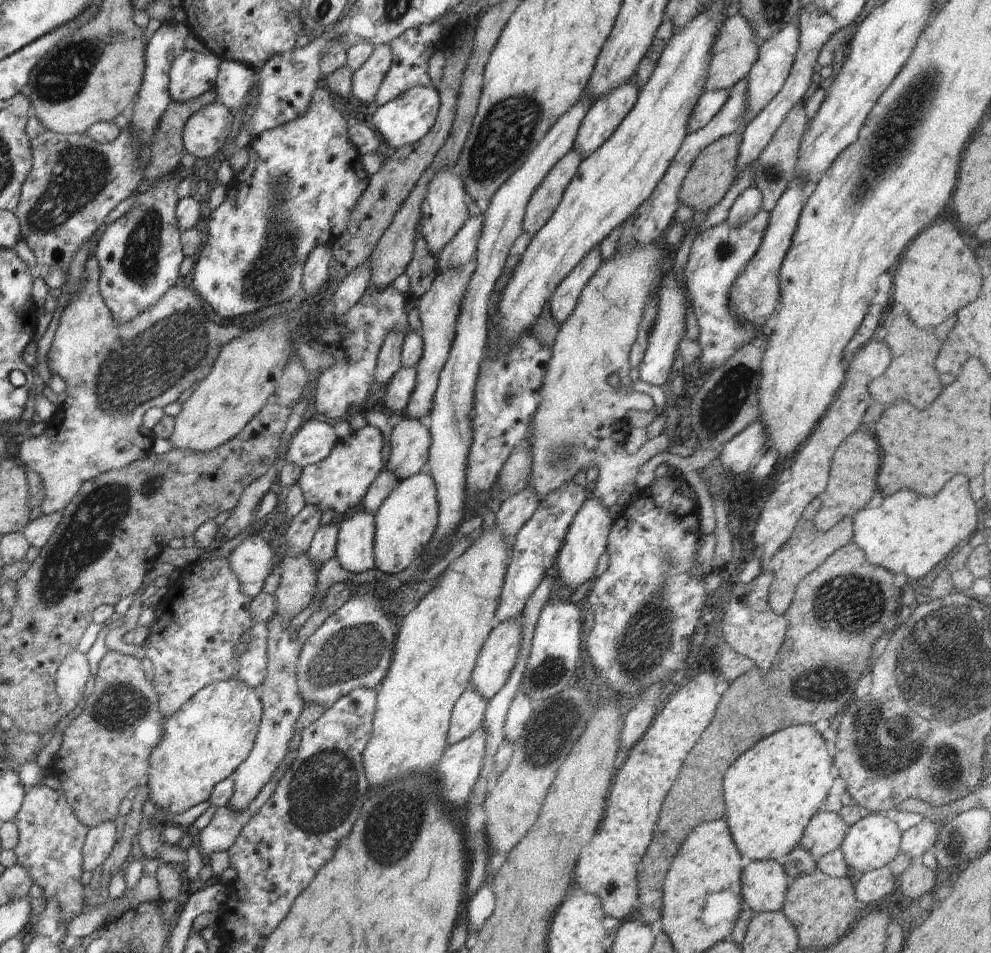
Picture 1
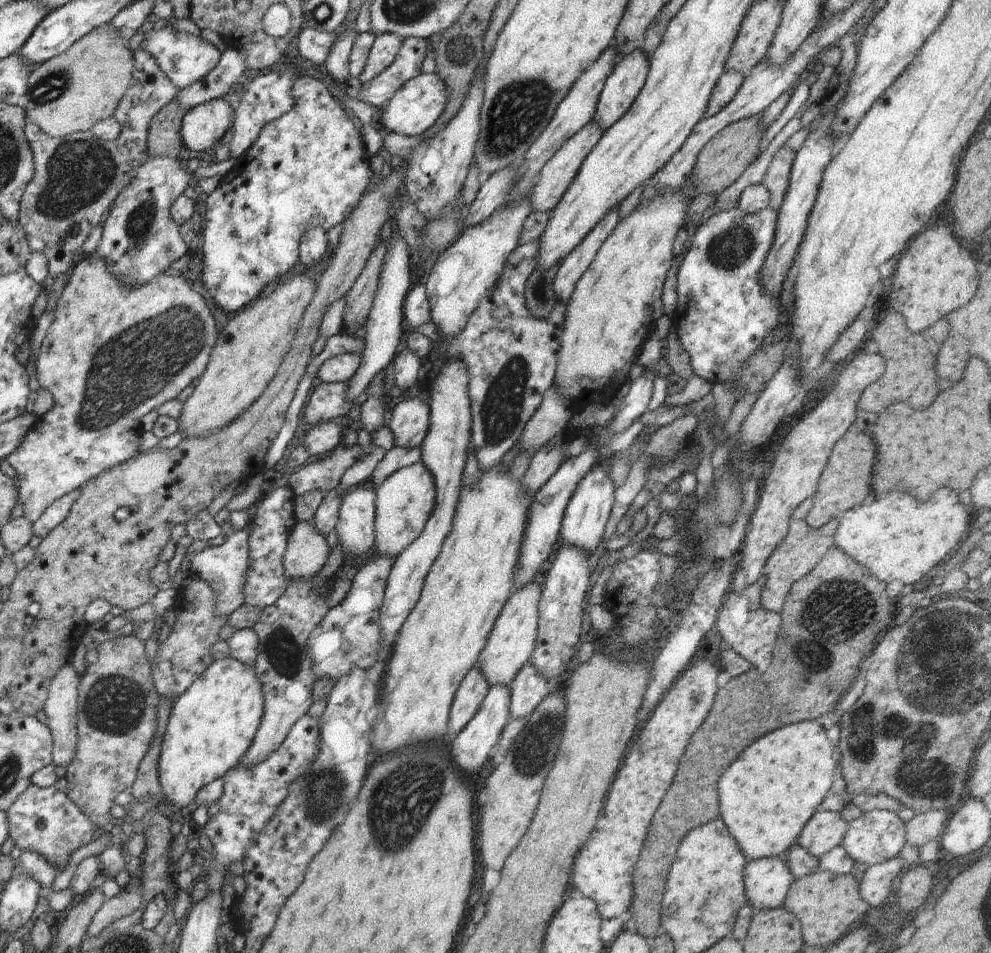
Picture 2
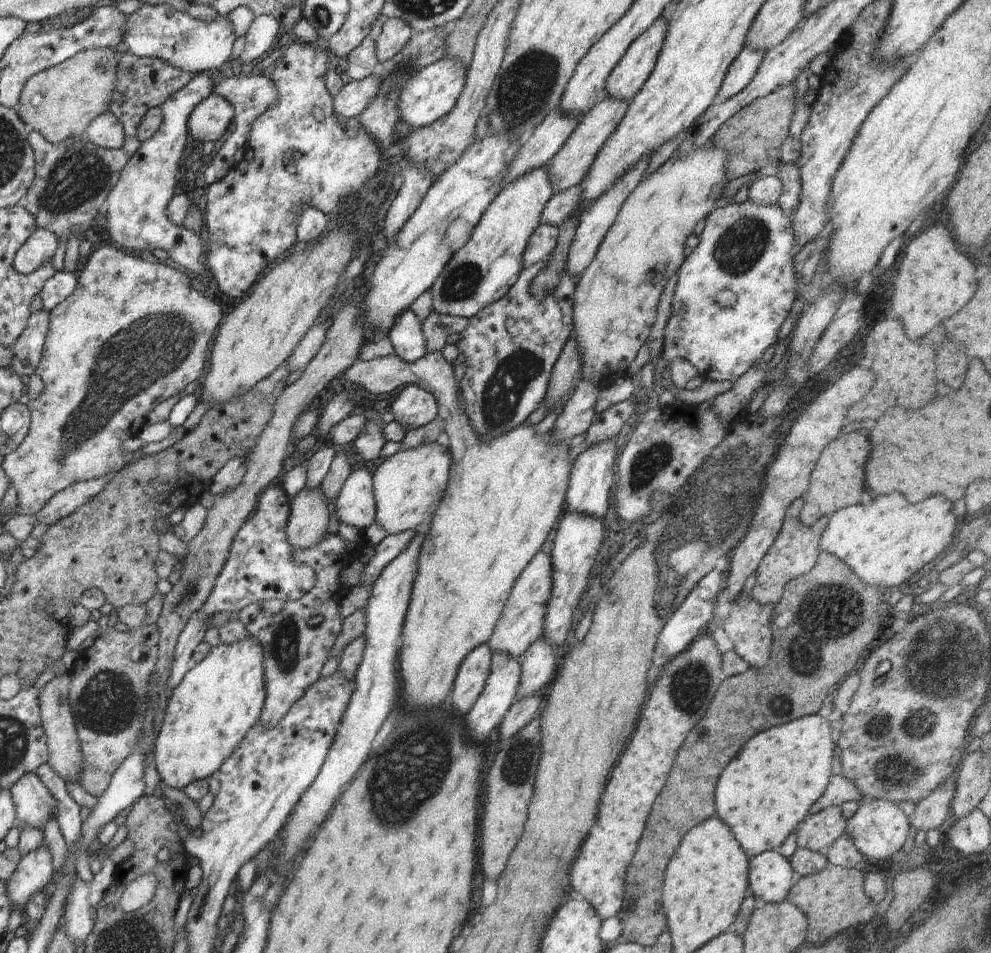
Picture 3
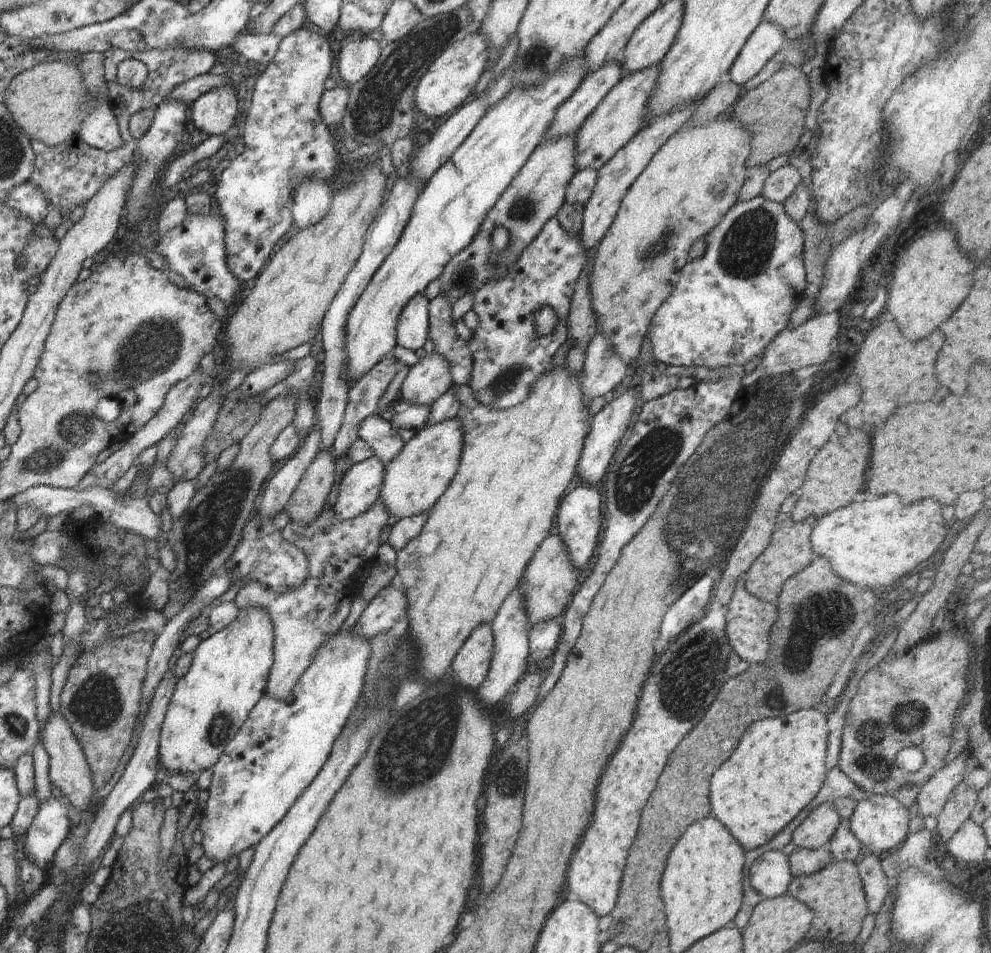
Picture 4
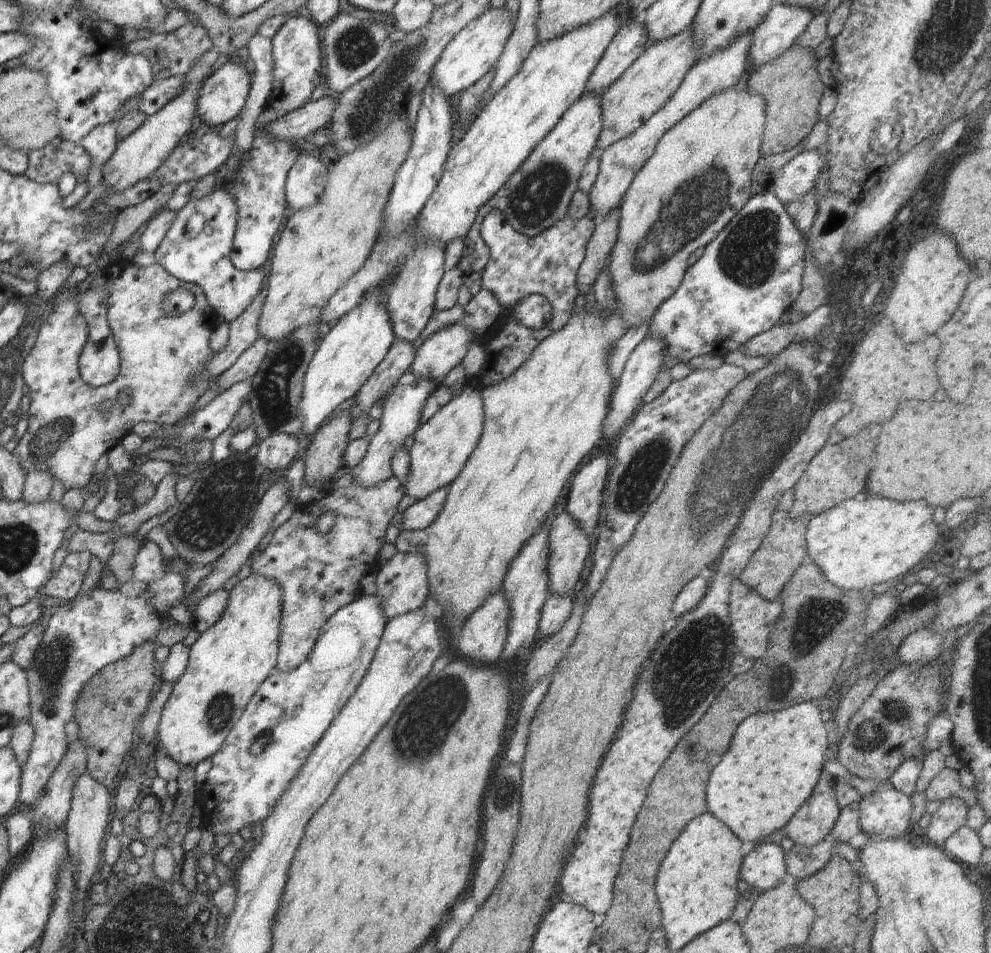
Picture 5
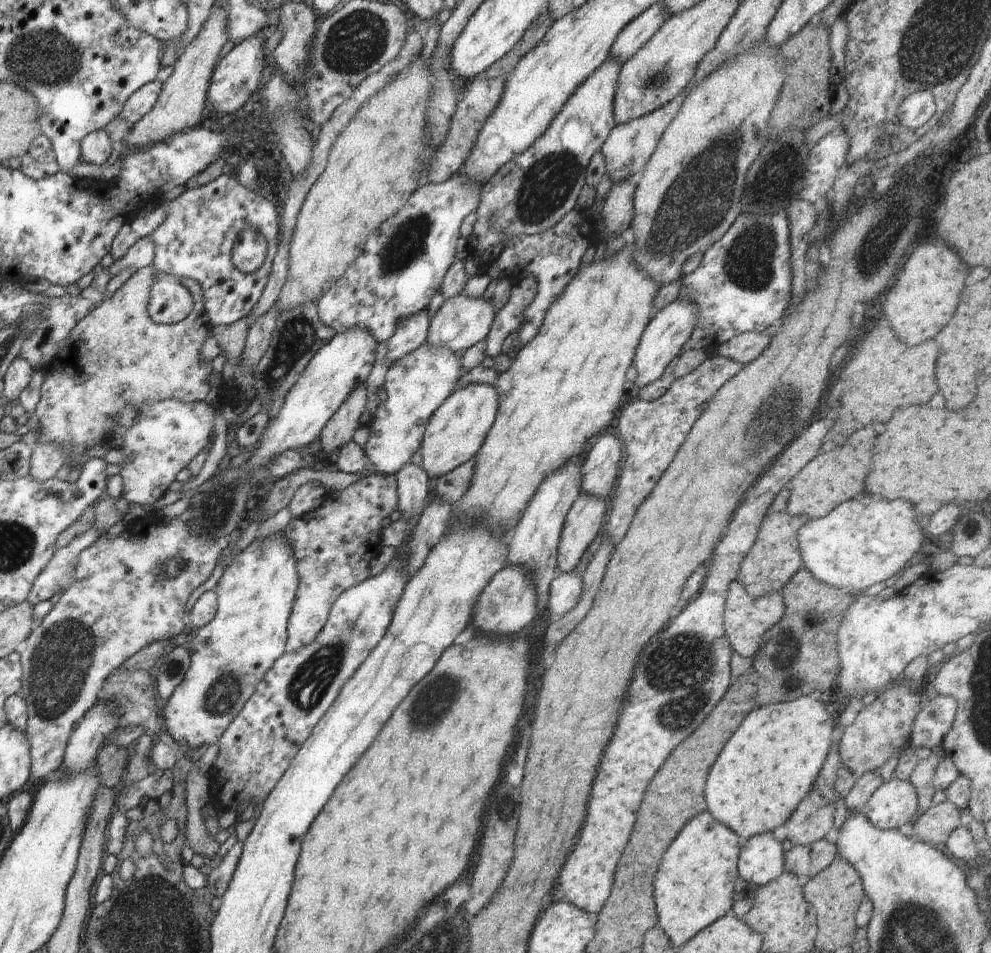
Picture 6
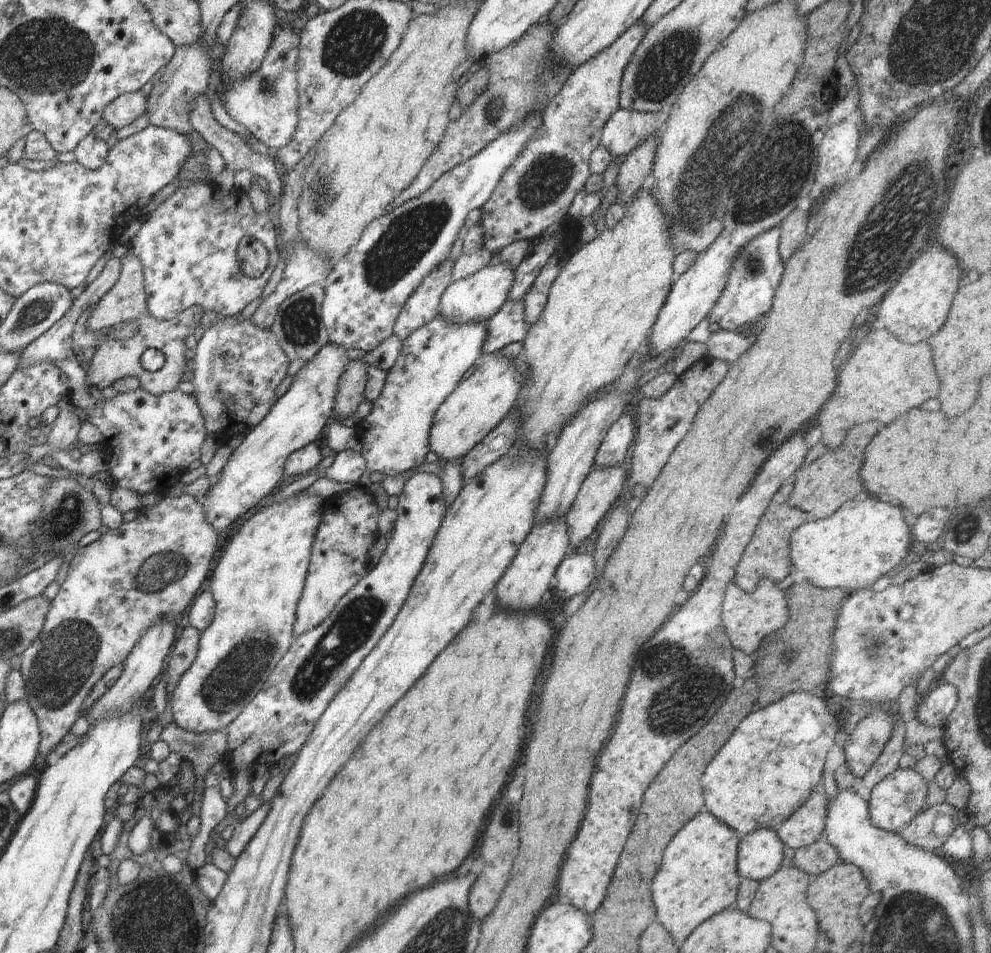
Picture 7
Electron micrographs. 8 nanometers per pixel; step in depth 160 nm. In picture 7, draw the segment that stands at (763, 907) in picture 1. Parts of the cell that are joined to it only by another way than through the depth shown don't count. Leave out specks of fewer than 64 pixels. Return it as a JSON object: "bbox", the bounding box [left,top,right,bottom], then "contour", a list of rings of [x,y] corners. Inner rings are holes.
{"bbox":[737,829,784,880],"contour":[[[758,829],[739,839],[737,871],[742,878],[766,880],[784,859],[784,844],[773,829]]]}

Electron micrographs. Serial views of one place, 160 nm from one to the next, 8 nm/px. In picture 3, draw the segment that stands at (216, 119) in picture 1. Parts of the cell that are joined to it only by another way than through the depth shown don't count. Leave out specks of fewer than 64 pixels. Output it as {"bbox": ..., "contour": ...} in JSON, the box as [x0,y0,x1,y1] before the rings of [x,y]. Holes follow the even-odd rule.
{"bbox":[189,94,235,142],"contour":[[[211,94],[191,112],[189,136],[198,142],[216,142],[235,118],[235,108],[222,95]]]}

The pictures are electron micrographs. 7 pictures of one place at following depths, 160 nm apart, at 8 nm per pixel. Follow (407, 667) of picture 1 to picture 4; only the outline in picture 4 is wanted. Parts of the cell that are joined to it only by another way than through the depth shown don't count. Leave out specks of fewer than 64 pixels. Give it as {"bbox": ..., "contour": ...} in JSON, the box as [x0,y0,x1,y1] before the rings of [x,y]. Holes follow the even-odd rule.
{"bbox":[395,365,589,682],"contour":[[[564,365],[558,370],[550,369],[531,386],[530,396],[522,404],[503,411],[497,411],[486,405],[478,404],[477,400],[474,400],[468,385],[457,385],[454,382],[451,384],[451,388],[455,391],[455,399],[459,402],[459,411],[455,418],[461,424],[461,431],[463,432],[459,465],[446,492],[428,510],[422,532],[416,538],[413,538],[400,552],[397,552],[395,565],[397,582],[405,589],[407,598],[408,630],[412,634],[412,638],[414,638],[414,652],[418,653],[415,662],[415,668],[419,671],[418,678],[424,678],[428,682],[438,682],[440,678],[445,677],[445,674],[451,668],[452,661],[455,660],[456,653],[468,640],[472,631],[480,624],[491,624],[507,596],[518,586],[526,570],[526,565],[530,562],[536,550],[538,550],[540,543],[550,536],[552,520],[554,520],[554,516],[557,514],[556,508],[558,508],[570,488],[575,485],[576,467],[583,449],[584,439],[587,435],[586,420],[589,407],[583,405],[580,383],[579,375],[571,378]]]}

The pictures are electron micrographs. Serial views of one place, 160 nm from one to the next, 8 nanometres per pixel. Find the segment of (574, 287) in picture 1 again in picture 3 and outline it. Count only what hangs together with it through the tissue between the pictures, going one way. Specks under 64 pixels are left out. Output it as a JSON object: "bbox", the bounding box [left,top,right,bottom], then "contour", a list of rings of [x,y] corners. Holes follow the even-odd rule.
{"bbox":[564,155,650,278],"contour":[[[650,155],[641,160],[640,163],[629,169],[620,179],[617,180],[615,186],[609,191],[603,193],[600,198],[597,198],[593,203],[590,203],[585,208],[579,218],[574,240],[569,248],[569,255],[565,264],[564,272],[568,273],[572,278],[580,277],[581,274],[588,268],[588,265],[594,260],[594,255],[600,244],[604,240],[606,233],[616,220],[616,215],[620,212],[620,208],[625,203],[625,200],[632,194],[632,191],[643,180],[647,164],[649,163]]]}

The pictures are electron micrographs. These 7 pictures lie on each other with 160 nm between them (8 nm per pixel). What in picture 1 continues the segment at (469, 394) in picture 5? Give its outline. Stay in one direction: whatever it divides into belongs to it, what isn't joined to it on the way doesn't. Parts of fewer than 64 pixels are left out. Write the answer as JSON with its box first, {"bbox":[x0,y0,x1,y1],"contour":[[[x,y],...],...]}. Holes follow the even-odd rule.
{"bbox":[373,472,438,575],"contour":[[[418,472],[413,476],[408,476],[404,480],[398,480],[398,485],[394,488],[386,500],[380,504],[380,508],[375,513],[375,536],[373,541],[375,555],[375,569],[385,575],[397,574],[411,567],[414,560],[422,554],[426,546],[430,543],[438,524],[438,500],[437,488],[432,476],[426,472]]]}

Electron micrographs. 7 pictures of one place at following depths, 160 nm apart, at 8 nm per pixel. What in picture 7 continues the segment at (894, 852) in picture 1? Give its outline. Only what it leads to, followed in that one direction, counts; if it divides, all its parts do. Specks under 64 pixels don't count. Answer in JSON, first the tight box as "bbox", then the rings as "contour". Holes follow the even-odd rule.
{"bbox":[868,769,928,832],"contour":[[[896,769],[872,790],[868,800],[871,823],[885,831],[898,832],[900,826],[910,824],[911,820],[924,808],[928,786],[922,776],[914,769]]]}

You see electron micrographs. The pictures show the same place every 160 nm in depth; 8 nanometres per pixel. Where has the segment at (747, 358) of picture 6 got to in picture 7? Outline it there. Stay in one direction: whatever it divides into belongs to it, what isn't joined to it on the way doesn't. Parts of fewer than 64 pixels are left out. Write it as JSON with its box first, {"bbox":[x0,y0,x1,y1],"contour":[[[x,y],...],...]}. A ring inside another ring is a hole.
{"bbox":[707,329,754,364],"contour":[[[713,329],[712,336],[707,341],[708,357],[720,359],[731,364],[735,363],[746,350],[754,344],[752,334],[744,336],[740,331],[723,331]]]}

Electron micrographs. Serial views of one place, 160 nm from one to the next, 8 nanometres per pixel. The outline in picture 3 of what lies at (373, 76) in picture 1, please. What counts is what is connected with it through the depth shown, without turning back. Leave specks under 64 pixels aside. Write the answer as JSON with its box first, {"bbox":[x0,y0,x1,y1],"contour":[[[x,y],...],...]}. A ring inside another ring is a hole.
{"bbox":[375,19,414,63],"contour":[[[386,19],[382,32],[375,40],[376,56],[380,63],[390,60],[401,51],[414,35],[414,31],[400,19]]]}

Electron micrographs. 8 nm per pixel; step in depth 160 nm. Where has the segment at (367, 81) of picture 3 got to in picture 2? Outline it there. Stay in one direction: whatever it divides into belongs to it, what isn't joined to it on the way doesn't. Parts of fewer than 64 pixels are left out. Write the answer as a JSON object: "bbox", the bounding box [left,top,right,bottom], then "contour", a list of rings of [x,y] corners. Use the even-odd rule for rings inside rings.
{"bbox":[361,37,429,108],"contour":[[[405,37],[395,61],[374,80],[361,86],[361,100],[378,108],[384,106],[394,93],[410,79],[420,76],[420,68],[429,50],[429,41],[420,37]]]}

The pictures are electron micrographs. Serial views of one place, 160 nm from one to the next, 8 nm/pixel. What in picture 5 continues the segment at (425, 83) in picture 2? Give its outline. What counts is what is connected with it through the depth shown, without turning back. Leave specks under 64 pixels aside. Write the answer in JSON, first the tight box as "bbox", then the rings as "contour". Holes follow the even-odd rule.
{"bbox":[429,6,513,101],"contour":[[[504,6],[500,9],[490,8],[471,20],[445,46],[438,62],[431,68],[429,82],[445,97],[455,101],[461,91],[476,84],[492,66],[495,66],[512,31],[513,27]]]}

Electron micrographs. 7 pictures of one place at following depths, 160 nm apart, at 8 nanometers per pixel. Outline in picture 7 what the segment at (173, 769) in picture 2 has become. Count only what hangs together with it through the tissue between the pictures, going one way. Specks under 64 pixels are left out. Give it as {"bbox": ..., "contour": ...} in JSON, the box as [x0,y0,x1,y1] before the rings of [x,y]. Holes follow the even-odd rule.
{"bbox":[170,495,324,734],"contour":[[[297,495],[267,505],[247,520],[231,538],[220,562],[212,570],[209,581],[215,615],[210,626],[201,631],[194,662],[180,677],[170,702],[173,721],[185,731],[202,734],[225,729],[254,700],[267,676],[284,658],[296,637],[293,633],[295,612],[304,590],[310,547],[321,521],[324,504],[321,496],[297,498]]]}

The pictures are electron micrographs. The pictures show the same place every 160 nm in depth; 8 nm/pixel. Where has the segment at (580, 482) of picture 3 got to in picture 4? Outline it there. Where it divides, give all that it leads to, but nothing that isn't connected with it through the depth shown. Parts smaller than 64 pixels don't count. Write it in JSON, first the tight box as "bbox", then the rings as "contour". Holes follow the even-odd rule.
{"bbox":[575,387,638,486],"contour":[[[629,387],[627,391],[616,400],[608,401],[607,406],[594,415],[590,424],[590,432],[584,439],[583,449],[576,467],[575,484],[582,482],[584,485],[598,486],[607,473],[609,464],[612,462],[613,456],[619,450],[620,440],[626,434],[628,426],[630,426],[630,418],[636,407],[638,399],[638,388]]]}

